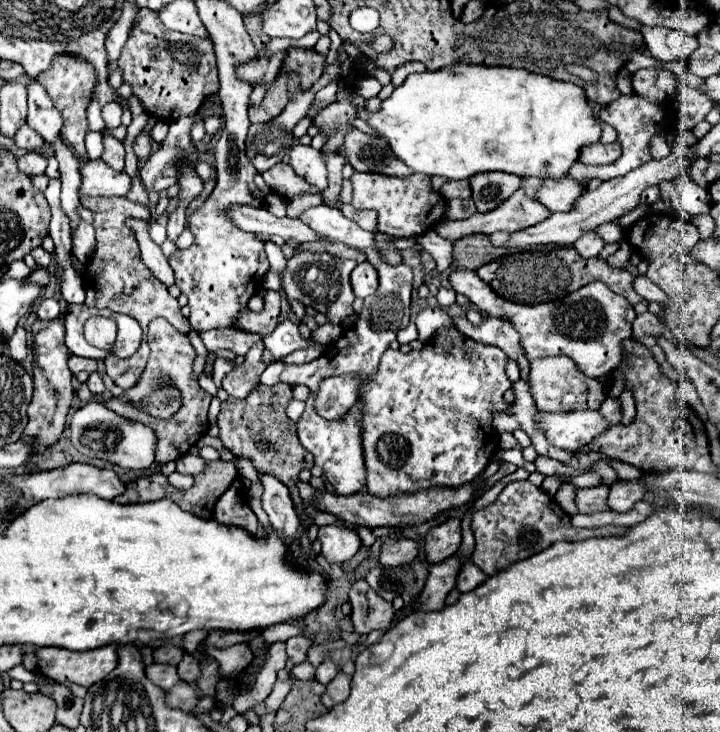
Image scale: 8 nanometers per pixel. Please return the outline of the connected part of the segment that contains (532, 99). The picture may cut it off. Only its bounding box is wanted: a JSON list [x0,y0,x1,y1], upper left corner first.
[360,64,600,180]

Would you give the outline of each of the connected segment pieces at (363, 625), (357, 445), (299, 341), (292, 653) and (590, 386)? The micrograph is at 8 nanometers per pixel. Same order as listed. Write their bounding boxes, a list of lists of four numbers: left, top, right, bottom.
[[350,580,394,634],[298,398,366,496],[264,318,322,360],[286,636,310,664],[530,356,604,412]]

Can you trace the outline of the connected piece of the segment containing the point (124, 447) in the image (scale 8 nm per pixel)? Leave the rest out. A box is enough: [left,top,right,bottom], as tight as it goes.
[70,402,156,470]

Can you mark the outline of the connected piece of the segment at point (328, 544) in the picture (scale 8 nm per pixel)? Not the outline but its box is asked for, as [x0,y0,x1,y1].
[318,524,362,564]

